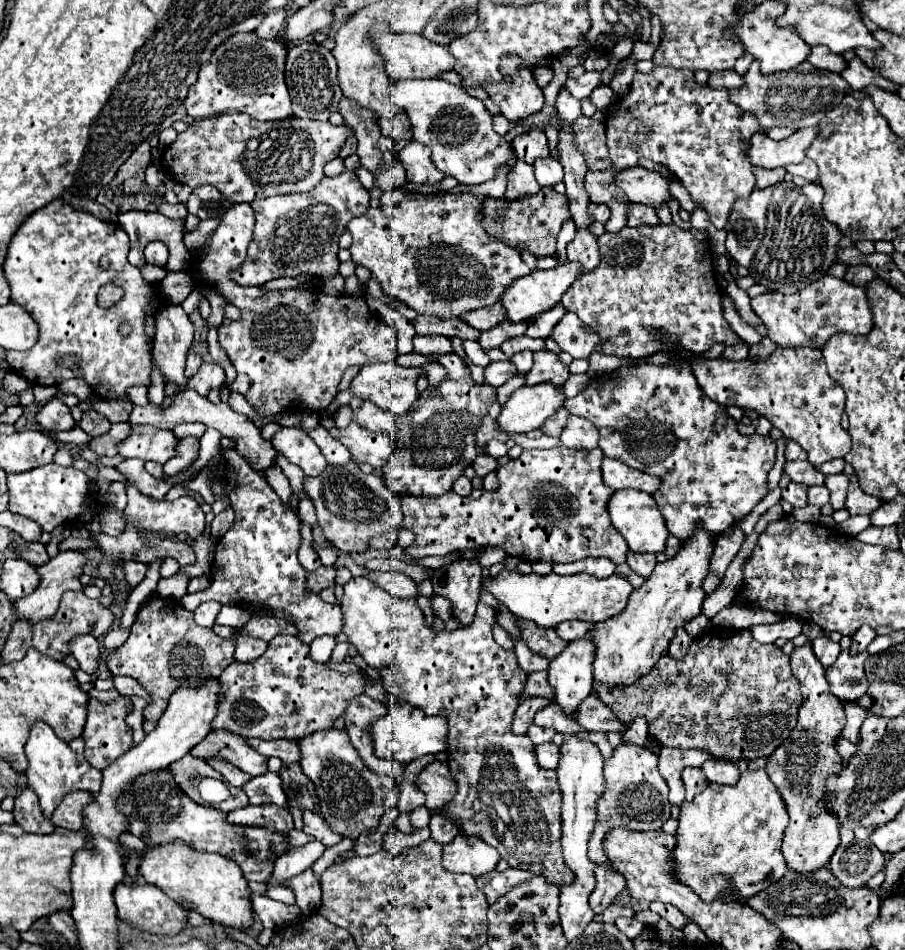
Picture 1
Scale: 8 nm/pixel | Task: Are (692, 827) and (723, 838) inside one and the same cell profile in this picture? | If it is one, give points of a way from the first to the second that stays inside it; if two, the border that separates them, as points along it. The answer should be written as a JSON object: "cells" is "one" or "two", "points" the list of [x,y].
{"cells":"one","points":[[696,828]]}

